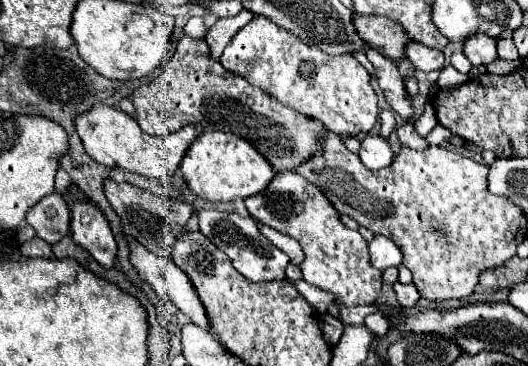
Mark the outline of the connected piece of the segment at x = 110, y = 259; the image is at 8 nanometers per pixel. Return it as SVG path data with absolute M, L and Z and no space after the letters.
M84 201L70 205L70 217L72 239L84 247L104 269L114 269L118 245L104 213L92 201Z

